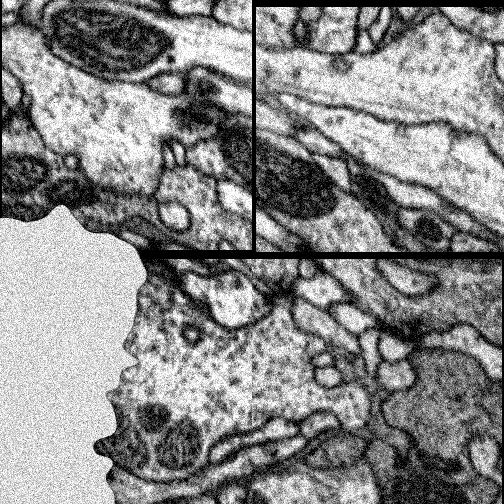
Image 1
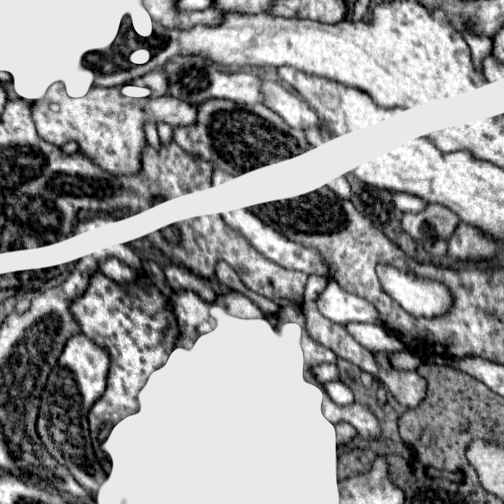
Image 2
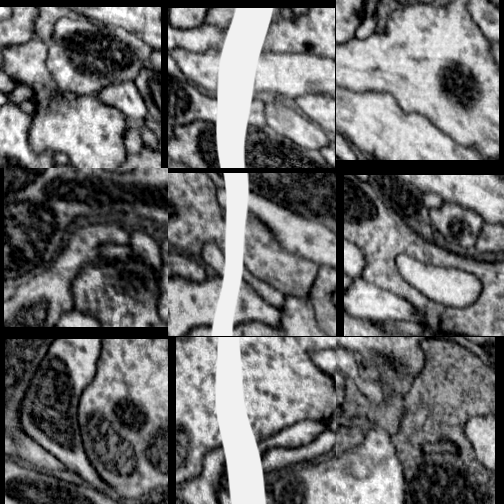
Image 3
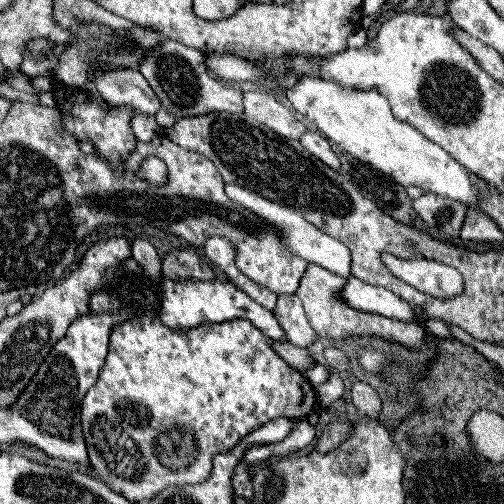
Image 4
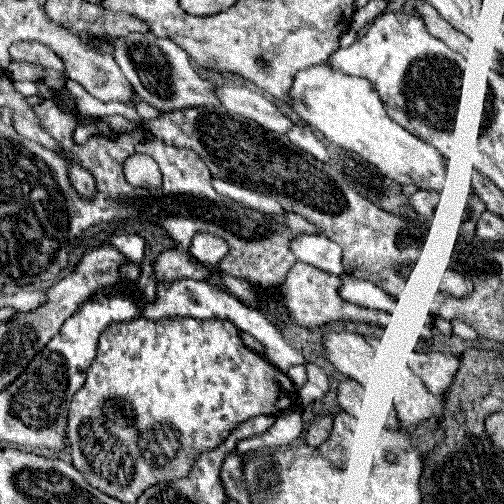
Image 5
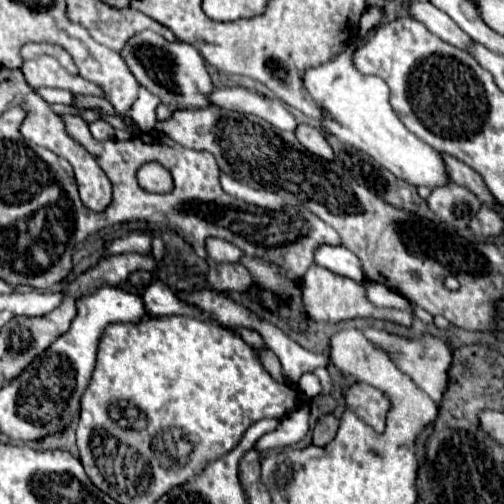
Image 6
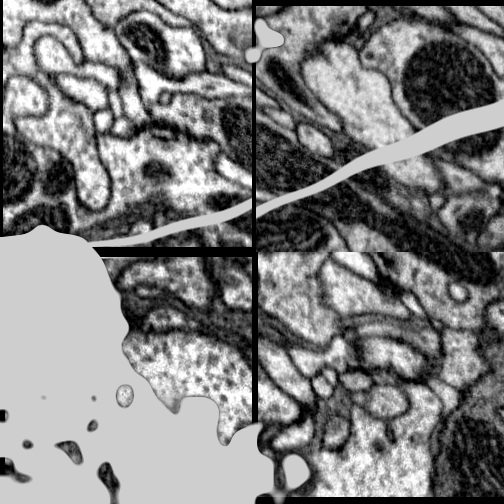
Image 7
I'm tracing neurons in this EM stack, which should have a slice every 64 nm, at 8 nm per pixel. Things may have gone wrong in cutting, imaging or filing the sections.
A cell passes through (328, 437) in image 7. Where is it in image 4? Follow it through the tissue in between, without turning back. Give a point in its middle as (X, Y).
(332, 437)

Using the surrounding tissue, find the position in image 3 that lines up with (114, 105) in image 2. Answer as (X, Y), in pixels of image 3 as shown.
(101, 119)

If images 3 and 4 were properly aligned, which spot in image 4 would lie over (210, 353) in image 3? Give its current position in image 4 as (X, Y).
(213, 352)

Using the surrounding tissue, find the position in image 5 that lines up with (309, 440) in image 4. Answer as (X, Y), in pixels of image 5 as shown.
(299, 437)

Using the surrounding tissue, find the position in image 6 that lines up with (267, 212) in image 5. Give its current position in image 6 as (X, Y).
(278, 215)

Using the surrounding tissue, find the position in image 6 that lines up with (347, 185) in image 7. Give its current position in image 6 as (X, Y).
(342, 177)

